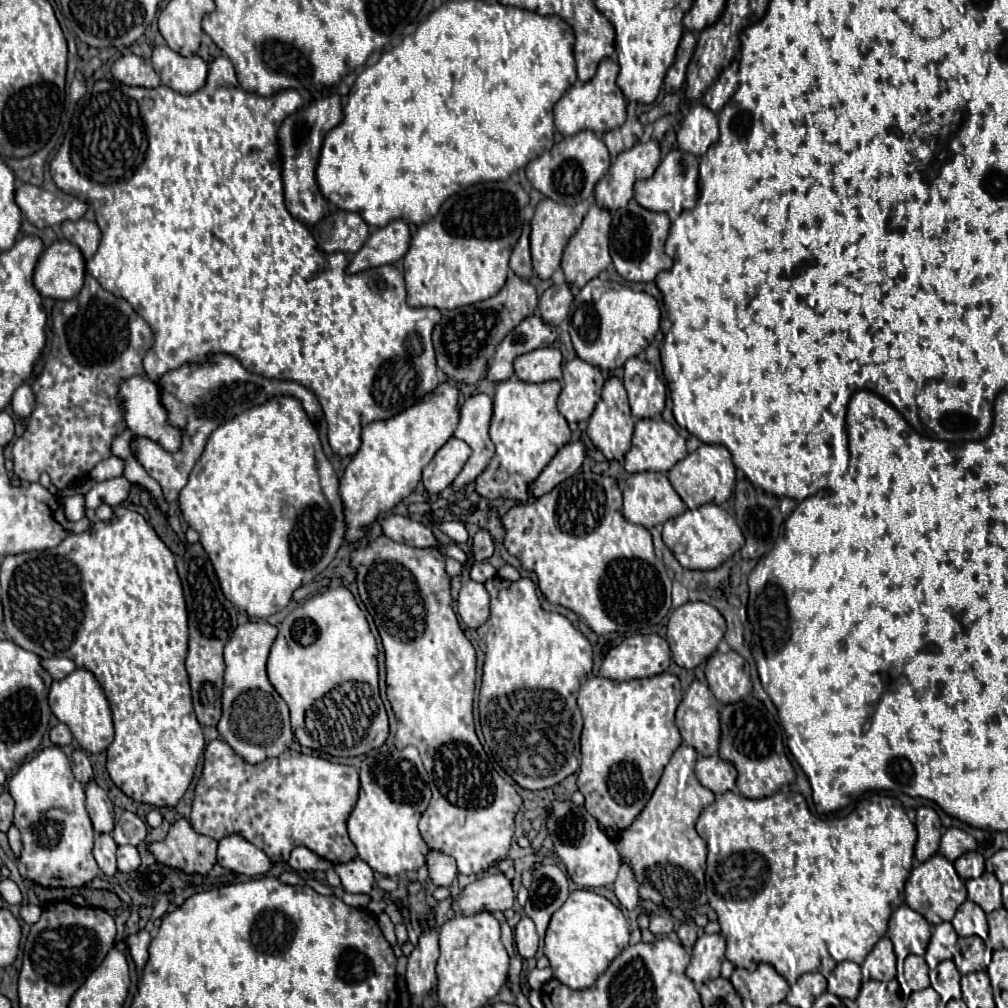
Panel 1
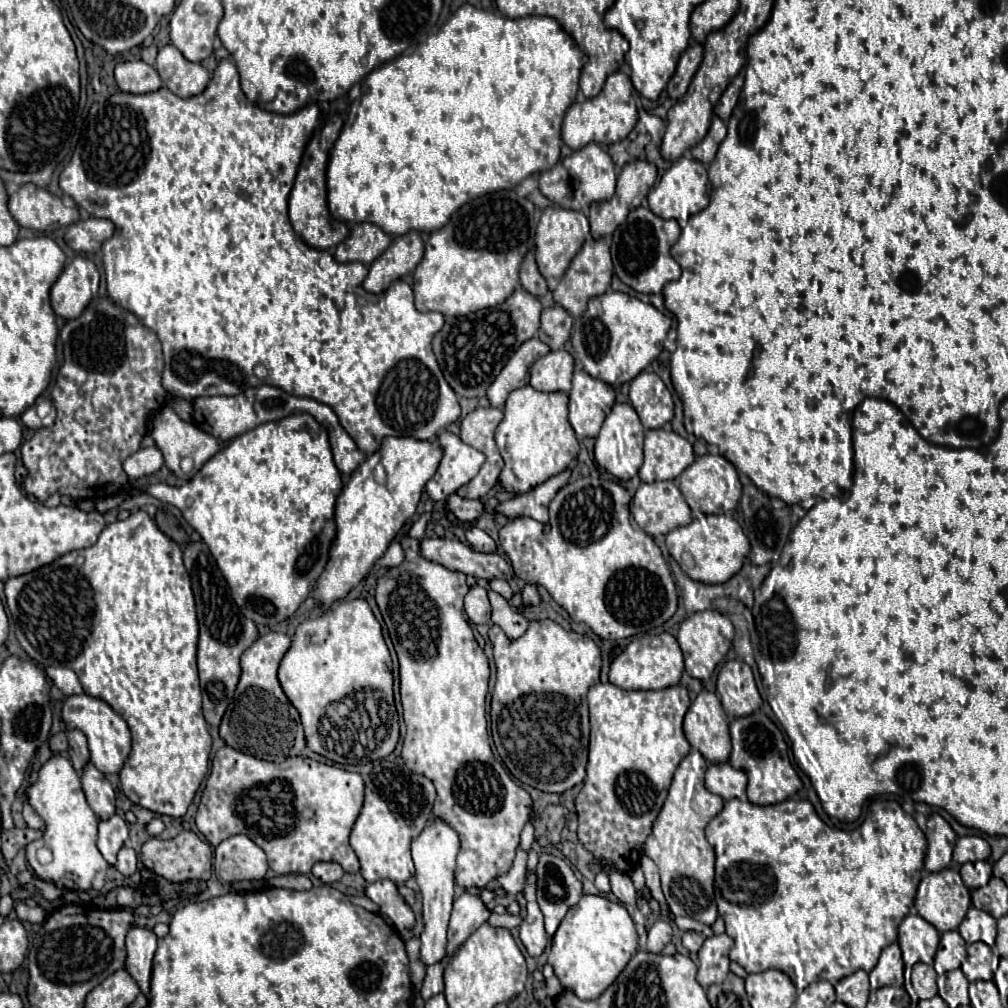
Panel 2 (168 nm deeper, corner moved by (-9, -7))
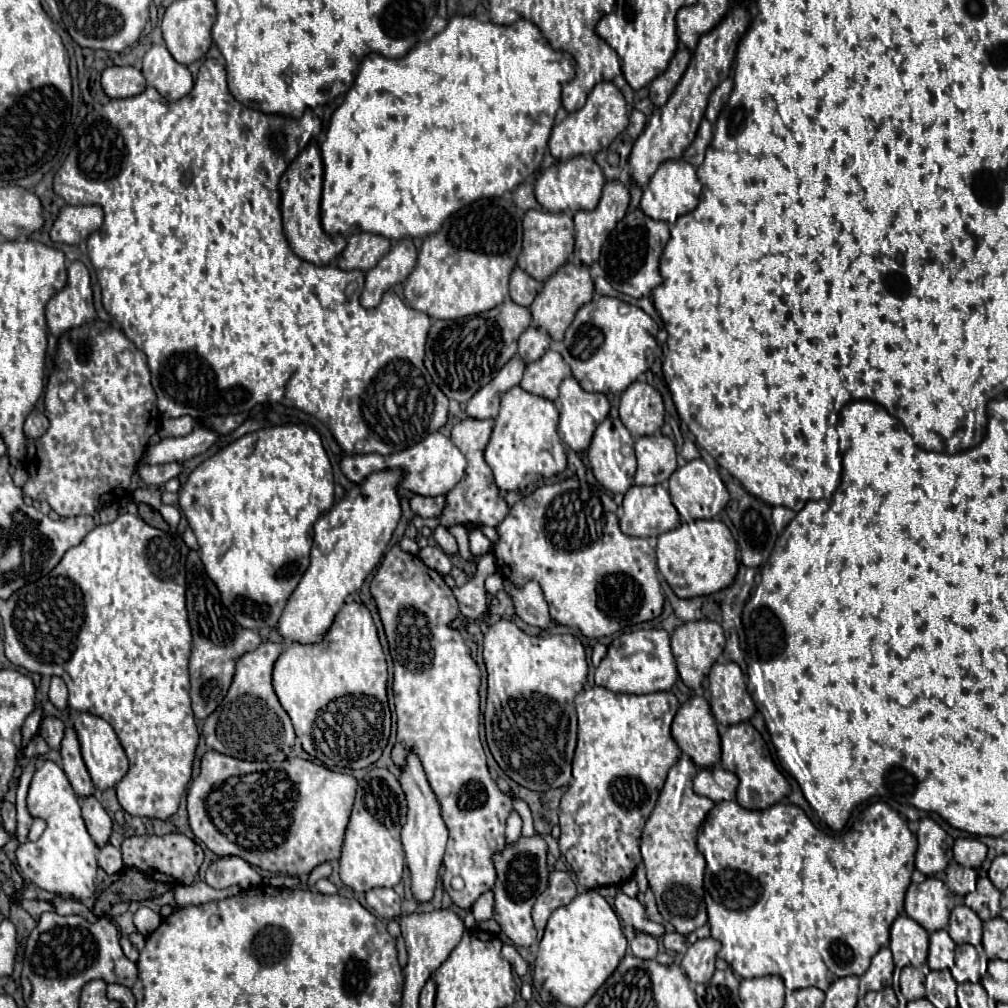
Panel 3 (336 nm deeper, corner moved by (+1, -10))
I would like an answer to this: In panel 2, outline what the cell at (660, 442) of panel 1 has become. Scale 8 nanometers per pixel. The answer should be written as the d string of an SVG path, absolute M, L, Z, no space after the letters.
M663 428L645 434L645 462L639 470L643 482L675 480L691 462L693 446L675 432Z

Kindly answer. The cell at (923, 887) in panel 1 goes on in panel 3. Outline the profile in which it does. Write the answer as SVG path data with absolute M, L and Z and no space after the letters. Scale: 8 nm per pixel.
M929 877L923 883L911 883L905 895L905 911L925 931L933 933L945 929L949 923L951 909L955 907L957 895L951 893L943 881Z

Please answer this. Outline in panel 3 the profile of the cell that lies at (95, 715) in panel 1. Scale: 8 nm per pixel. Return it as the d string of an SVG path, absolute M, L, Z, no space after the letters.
M93 713L73 715L71 717L71 727L77 733L77 739L79 739L79 745L81 745L81 755L83 755L83 761L87 765L87 771L89 771L95 787L99 787L99 789L115 787L119 783L119 779L127 773L129 763L127 763L127 755L125 755L119 739L117 739L113 727L105 719L97 717Z

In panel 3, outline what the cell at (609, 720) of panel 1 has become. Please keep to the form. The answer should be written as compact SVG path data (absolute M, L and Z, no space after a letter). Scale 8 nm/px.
M591 687L587 691L581 691L575 697L575 705L577 705L577 715L579 715L579 741L577 741L577 749L575 749L575 757L573 757L573 779L567 787L567 791L561 797L561 805L559 805L559 825L561 825L561 837L559 837L559 849L565 855L567 863L571 865L571 869L575 871L579 883L587 889L593 889L597 885L621 885L627 879L633 877L635 867L641 863L641 853L639 853L639 839L641 839L641 831L645 821L649 819L655 801L659 797L659 791L667 779L667 771L669 767L679 759L681 749L679 745L673 741L671 737L671 721L677 713L677 697L671 691L659 691L659 693L649 693L649 695L621 695L621 693L613 693L605 687Z

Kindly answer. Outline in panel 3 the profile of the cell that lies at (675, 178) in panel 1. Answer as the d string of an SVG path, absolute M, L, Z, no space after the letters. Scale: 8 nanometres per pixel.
M683 159L665 161L657 169L657 173L651 177L649 185L643 189L641 211L655 221L665 221L667 225L673 225L677 221L677 217L681 217L681 215L685 215L697 207L699 195L701 195L701 183L697 179L695 167Z

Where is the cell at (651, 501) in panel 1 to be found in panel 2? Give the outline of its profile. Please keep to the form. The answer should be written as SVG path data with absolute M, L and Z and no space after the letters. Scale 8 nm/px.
M651 482L651 484L641 484L633 496L633 504L631 504L631 514L637 522L637 526L641 530L645 530L651 536L657 534L667 534L679 526L685 526L687 522L691 522L691 508L687 506L687 502L683 502L683 494L679 490L679 486L675 482Z

